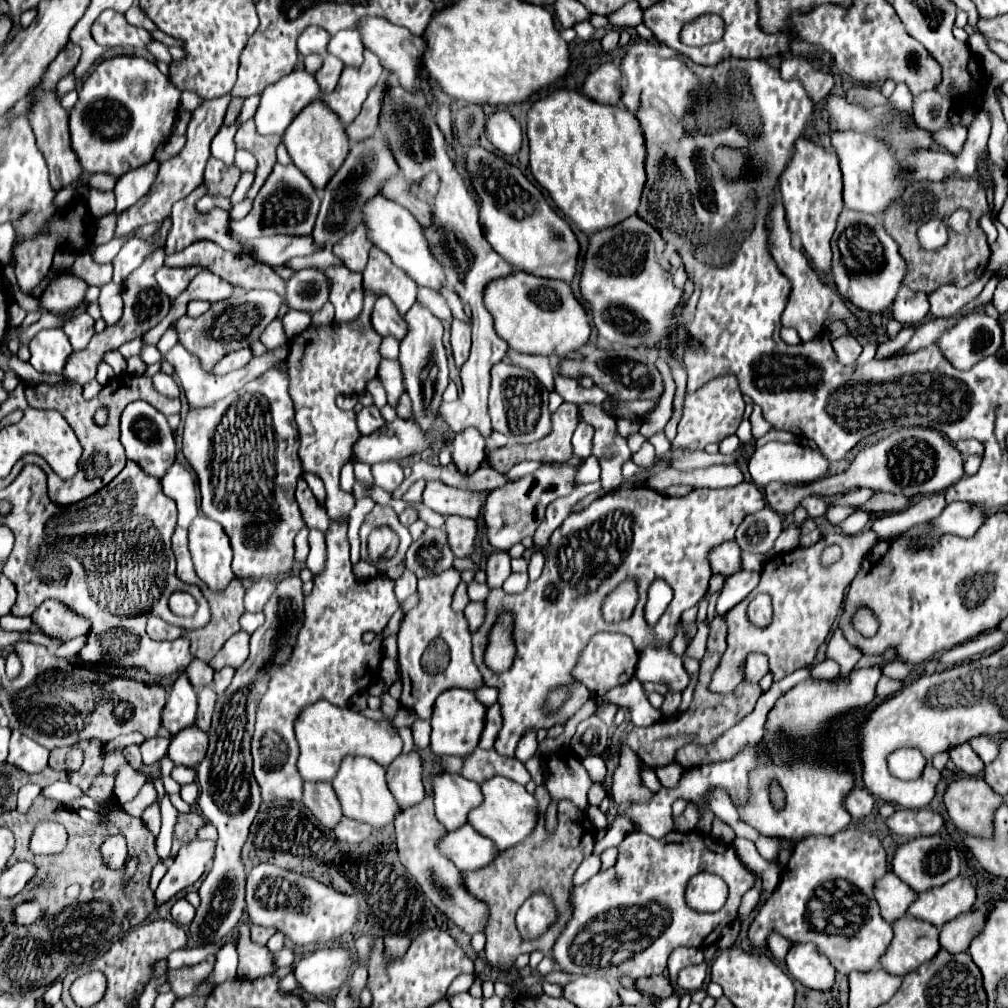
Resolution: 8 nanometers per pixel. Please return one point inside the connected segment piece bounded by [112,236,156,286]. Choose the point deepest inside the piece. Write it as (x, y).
(134, 251)

